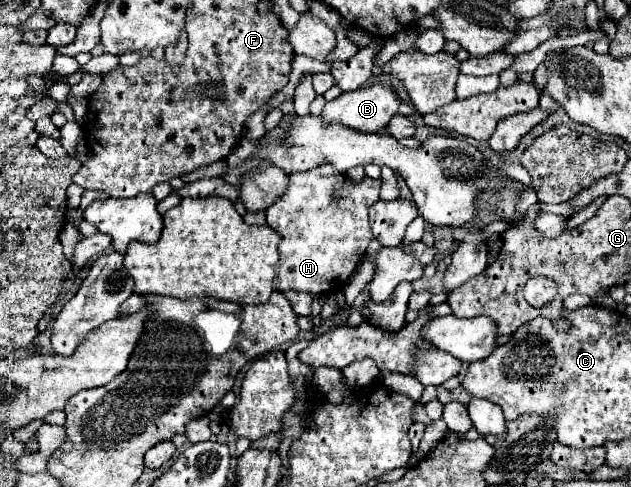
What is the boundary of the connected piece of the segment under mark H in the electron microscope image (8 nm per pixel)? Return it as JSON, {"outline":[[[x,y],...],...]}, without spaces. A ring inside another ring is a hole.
{"outline":[[[329,163],[309,171],[289,173],[283,195],[265,209],[267,225],[283,237],[279,245],[279,265],[273,289],[281,293],[287,289],[307,291],[311,295],[327,295],[333,293],[333,289],[343,289],[371,243],[367,211],[379,201],[379,191],[381,179],[363,177],[361,181],[353,181],[347,173],[333,169]],[[319,173],[321,177],[329,173],[325,177],[325,187],[331,187],[331,193],[335,191],[341,195],[321,209],[317,209]]]}

